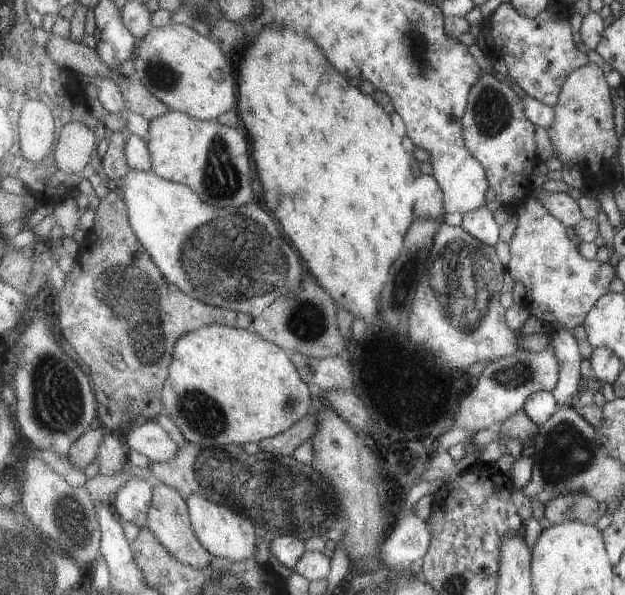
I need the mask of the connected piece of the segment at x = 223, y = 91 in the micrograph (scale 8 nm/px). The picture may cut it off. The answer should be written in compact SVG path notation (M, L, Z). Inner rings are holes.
M169 23L161 29L153 28L145 39L138 41L134 56L135 79L143 83L153 97L163 101L171 112L187 113L199 121L213 121L218 120L223 113L237 108L239 87L233 75L233 67L229 65L232 58L227 56L217 41L203 37L195 29L177 23Z

